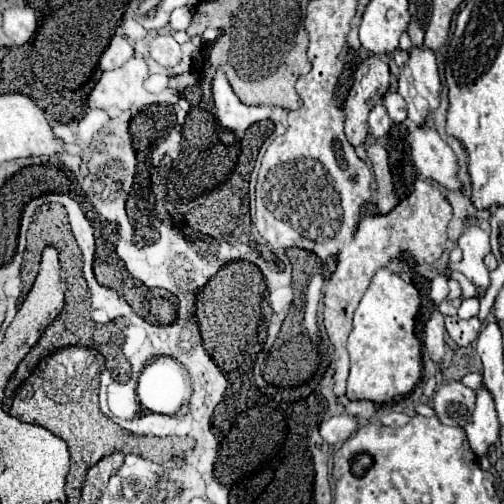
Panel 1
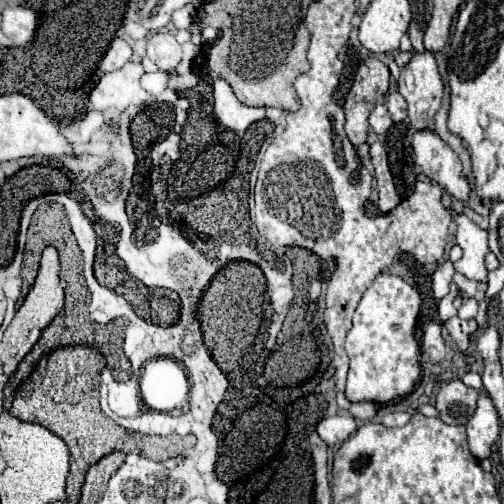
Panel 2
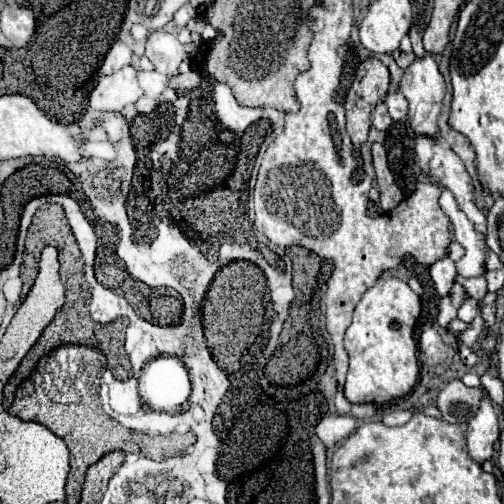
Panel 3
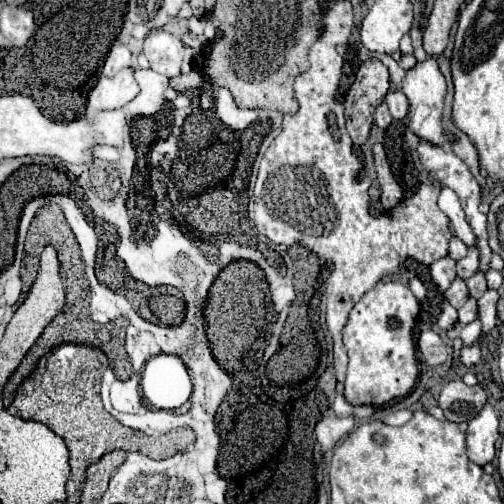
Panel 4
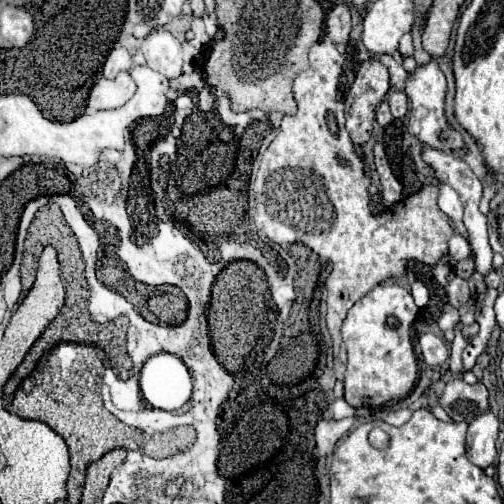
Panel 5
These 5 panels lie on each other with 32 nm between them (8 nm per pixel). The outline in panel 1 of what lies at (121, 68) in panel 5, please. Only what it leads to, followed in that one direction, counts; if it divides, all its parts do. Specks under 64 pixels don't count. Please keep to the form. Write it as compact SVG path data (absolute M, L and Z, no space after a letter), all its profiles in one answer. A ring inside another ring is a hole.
M114 36L110 46L106 48L106 52L100 58L100 68L102 70L114 70L118 66L122 66L130 56L134 54L132 46L126 42L126 38L122 36Z

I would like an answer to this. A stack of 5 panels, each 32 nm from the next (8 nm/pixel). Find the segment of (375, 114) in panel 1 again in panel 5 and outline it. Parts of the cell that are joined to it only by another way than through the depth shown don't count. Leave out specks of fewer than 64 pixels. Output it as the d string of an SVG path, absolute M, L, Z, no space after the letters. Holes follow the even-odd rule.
M386 100L378 106L378 110L376 110L376 120L378 120L380 126L388 126L388 124L394 120L392 114L390 114L390 106L388 106Z

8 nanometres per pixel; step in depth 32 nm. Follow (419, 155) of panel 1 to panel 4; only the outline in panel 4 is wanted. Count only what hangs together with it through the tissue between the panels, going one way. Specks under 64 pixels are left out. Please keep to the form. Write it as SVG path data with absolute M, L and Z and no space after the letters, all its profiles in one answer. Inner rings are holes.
M420 142L420 146L418 146L418 154L420 154L420 162L422 162L422 166L432 174L432 178L438 180L440 184L452 188L452 190L458 194L458 198L460 198L460 202L462 202L462 208L464 208L464 212L466 212L466 220L468 220L468 224L470 224L470 228L472 228L472 232L474 232L474 236L476 236L476 248L478 248L478 252L480 252L480 272L486 274L486 272L490 270L492 250L490 250L490 246L488 246L486 216L478 210L478 204L480 204L480 192L482 192L478 180L470 174L468 166L466 166L456 154L452 154L450 150L442 148L442 146L432 146L432 144L428 144L428 142Z

